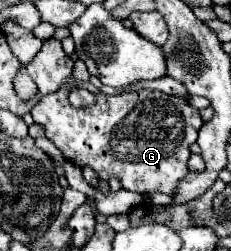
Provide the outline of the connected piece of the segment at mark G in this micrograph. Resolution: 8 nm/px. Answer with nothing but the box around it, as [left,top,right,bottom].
[31,78,203,196]

